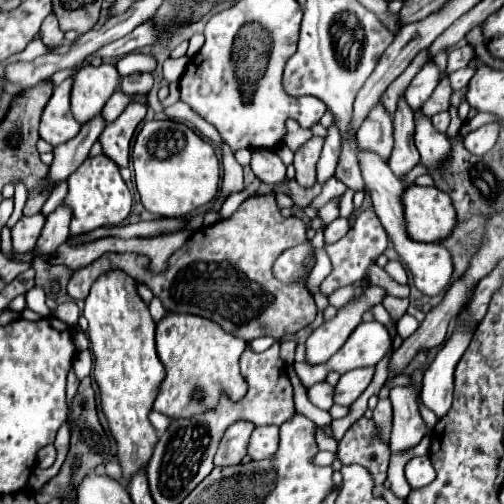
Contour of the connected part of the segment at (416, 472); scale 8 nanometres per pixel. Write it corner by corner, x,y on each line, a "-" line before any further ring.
417,456
405,466
405,476
411,488
423,488
435,480
435,470
429,456

